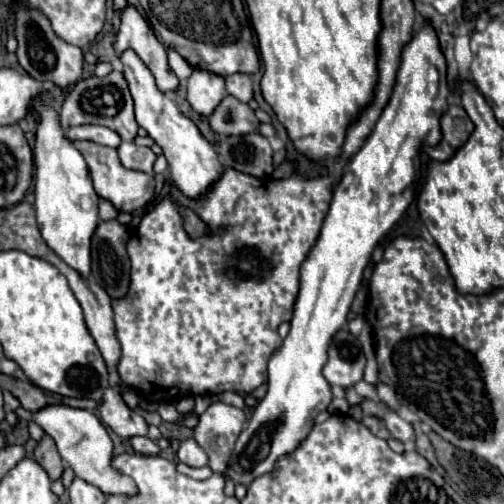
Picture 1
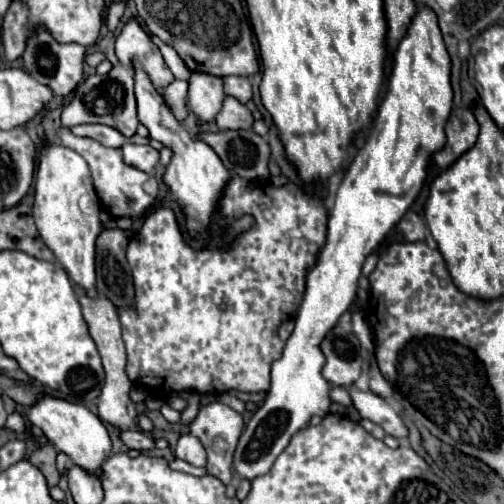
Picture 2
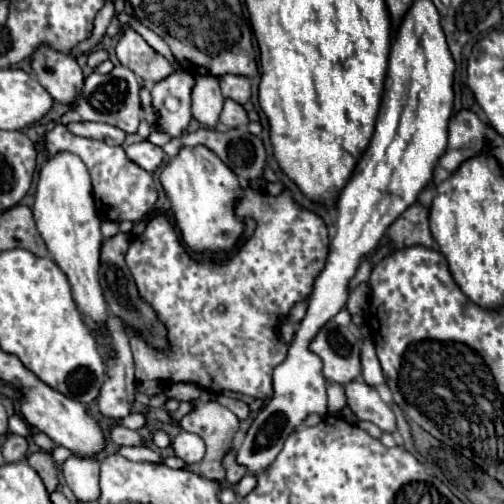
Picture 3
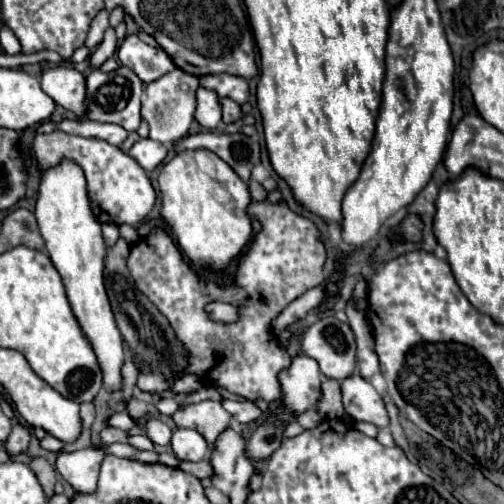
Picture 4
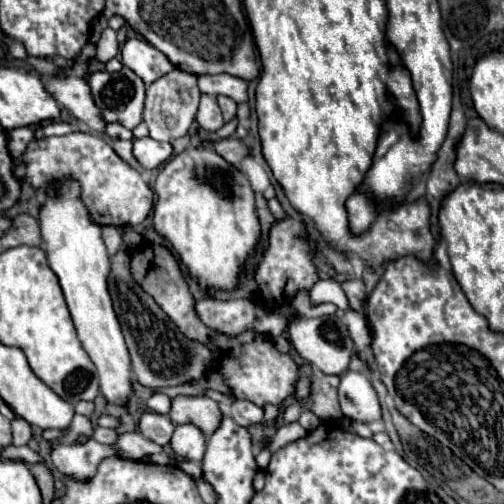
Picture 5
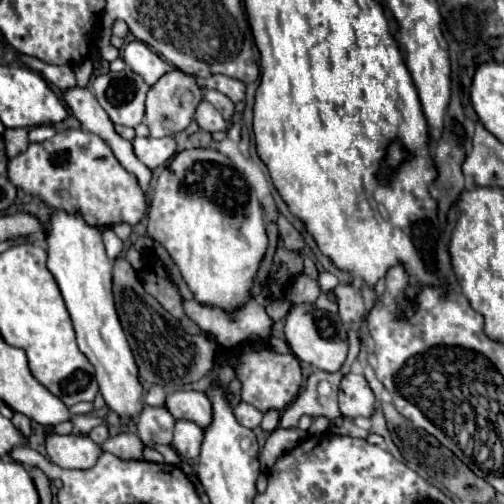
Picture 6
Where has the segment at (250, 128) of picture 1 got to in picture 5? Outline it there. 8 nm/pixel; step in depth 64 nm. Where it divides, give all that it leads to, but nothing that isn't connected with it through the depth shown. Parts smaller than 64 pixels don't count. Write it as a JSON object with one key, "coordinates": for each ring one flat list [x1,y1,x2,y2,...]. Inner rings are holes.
{"coordinates":[[216,96,216,102,224,114,224,122,230,122,236,116,236,102,228,96]]}

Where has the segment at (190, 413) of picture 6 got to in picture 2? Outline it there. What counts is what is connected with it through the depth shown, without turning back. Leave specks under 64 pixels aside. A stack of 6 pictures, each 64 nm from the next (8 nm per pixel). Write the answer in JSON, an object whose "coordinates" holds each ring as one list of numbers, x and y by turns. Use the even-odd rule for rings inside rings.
{"coordinates":[[212,402,212,404,206,404,200,408,198,416,188,424,188,428,190,428,190,434,198,436,206,448,206,454,208,454,206,470,208,470,208,474,216,476,224,484,230,484,232,482,232,456,234,456,234,448,238,444,242,428,244,428,242,416,226,404]]}

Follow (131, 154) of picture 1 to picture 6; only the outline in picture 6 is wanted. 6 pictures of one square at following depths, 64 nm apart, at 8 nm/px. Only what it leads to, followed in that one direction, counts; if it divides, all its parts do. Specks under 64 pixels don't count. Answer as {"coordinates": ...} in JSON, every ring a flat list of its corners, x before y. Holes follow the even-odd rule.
{"coordinates":[[136,136,132,140,132,144,134,144,136,156,150,170,166,164,176,154,176,140,172,136,164,136,164,138,152,138,152,136,140,138,140,136]]}

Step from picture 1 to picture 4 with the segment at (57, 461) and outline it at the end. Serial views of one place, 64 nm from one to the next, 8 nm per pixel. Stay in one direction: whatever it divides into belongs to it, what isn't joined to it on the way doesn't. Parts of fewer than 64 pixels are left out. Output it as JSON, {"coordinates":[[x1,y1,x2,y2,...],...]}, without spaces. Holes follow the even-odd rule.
{"coordinates":[[32,458,30,460,30,468,36,474,46,498,54,496,54,484,56,484,56,472,54,468,44,460,44,458]]}

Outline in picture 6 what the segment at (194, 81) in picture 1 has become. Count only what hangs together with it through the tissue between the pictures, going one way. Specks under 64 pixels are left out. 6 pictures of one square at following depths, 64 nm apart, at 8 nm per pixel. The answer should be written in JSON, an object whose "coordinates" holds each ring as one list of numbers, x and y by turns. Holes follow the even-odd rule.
{"coordinates":[[200,102,194,114,194,120,198,122,198,126,206,132,218,132,218,130,226,130,228,122,220,116,220,112,208,104,208,102]]}

